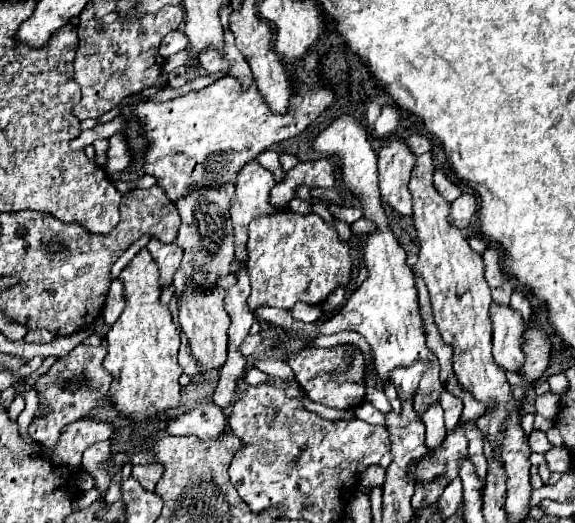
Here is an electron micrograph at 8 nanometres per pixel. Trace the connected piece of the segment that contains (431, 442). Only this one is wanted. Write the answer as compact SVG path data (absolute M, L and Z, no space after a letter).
M434 403L432 407L428 407L428 411L422 415L422 423L426 425L426 447L428 449L436 449L436 447L442 444L444 435L446 435L446 427L444 427L444 417L442 417L440 403Z

